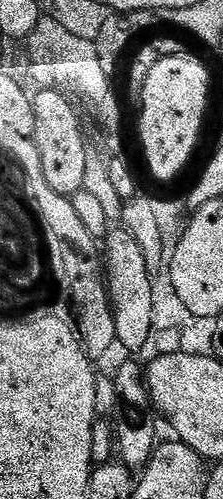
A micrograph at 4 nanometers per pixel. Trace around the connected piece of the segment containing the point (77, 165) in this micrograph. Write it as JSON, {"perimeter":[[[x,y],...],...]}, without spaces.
{"perimeter":[[[41,88],[32,95],[35,116],[35,144],[39,148],[47,184],[55,191],[72,196],[84,190],[87,167],[87,133],[73,107],[74,99],[61,88]]]}

